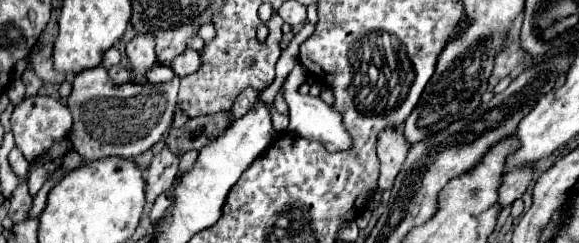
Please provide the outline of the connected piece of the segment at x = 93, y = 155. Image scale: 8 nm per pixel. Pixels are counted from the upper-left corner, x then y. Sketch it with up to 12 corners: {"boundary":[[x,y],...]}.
{"boundary":[[75,74],[67,108],[85,160],[135,158],[169,130],[179,76],[115,86]]}

